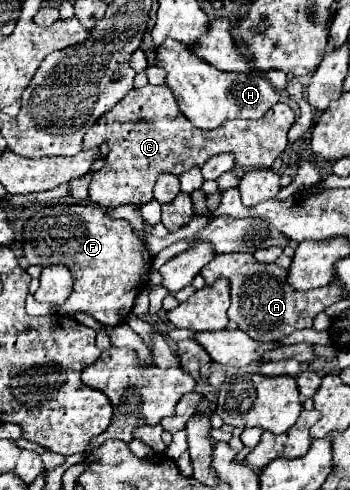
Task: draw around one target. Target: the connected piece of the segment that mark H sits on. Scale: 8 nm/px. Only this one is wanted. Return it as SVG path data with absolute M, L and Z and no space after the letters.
M165 40L163 46L155 52L155 60L157 66L161 66L167 72L167 86L173 90L181 112L191 120L193 126L201 130L219 128L225 120L231 118L265 116L271 110L271 106L275 106L281 100L281 94L259 72L221 72L205 60L199 60L199 56L195 56L177 40Z

